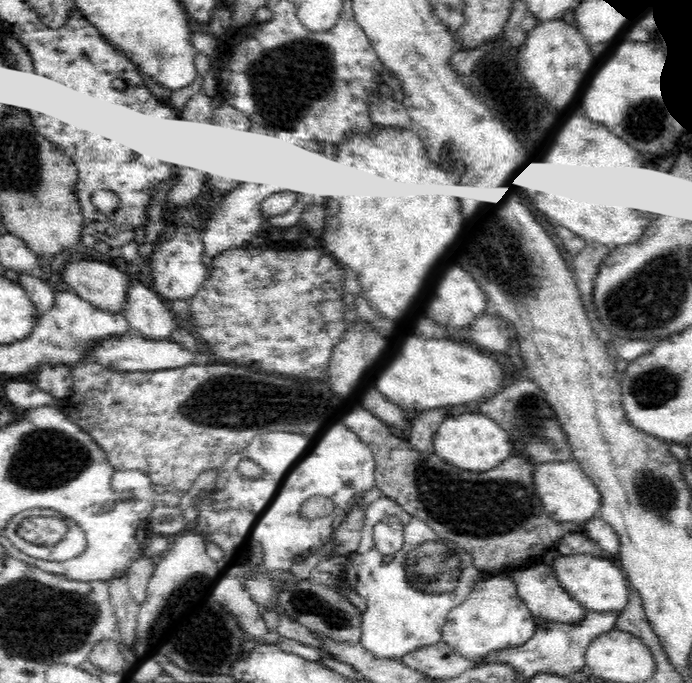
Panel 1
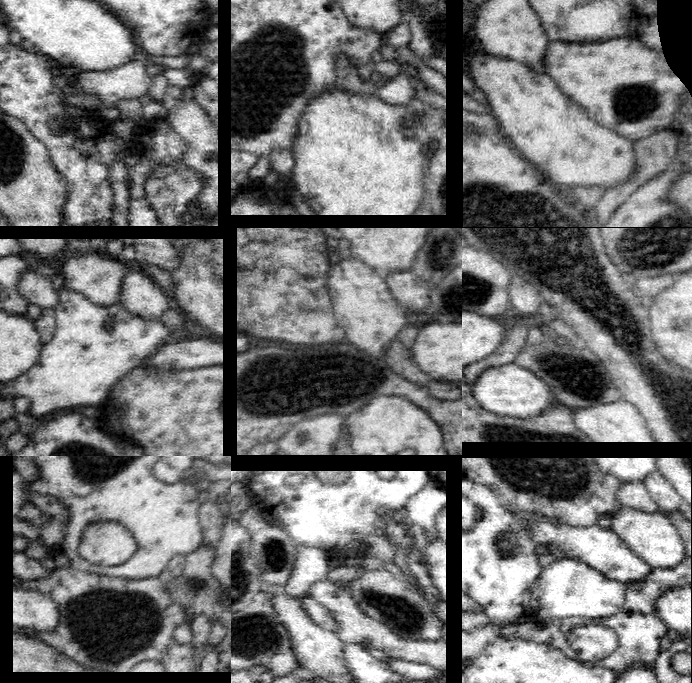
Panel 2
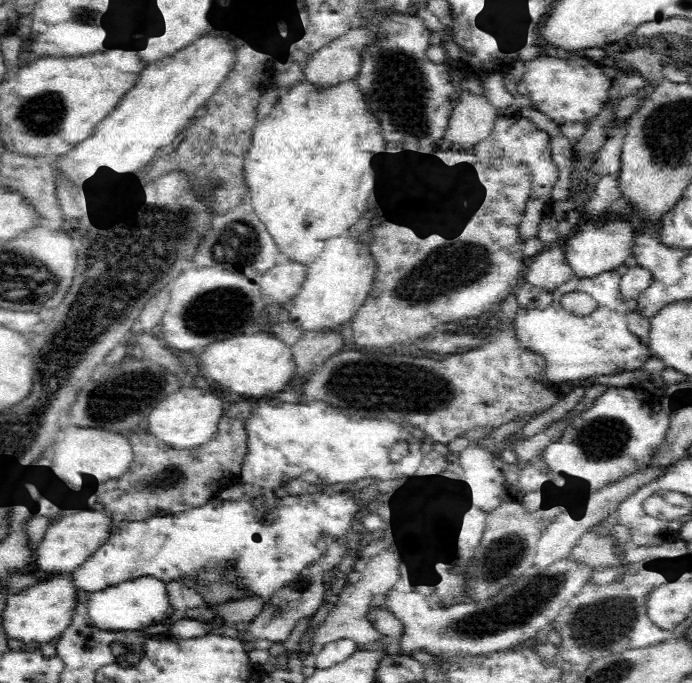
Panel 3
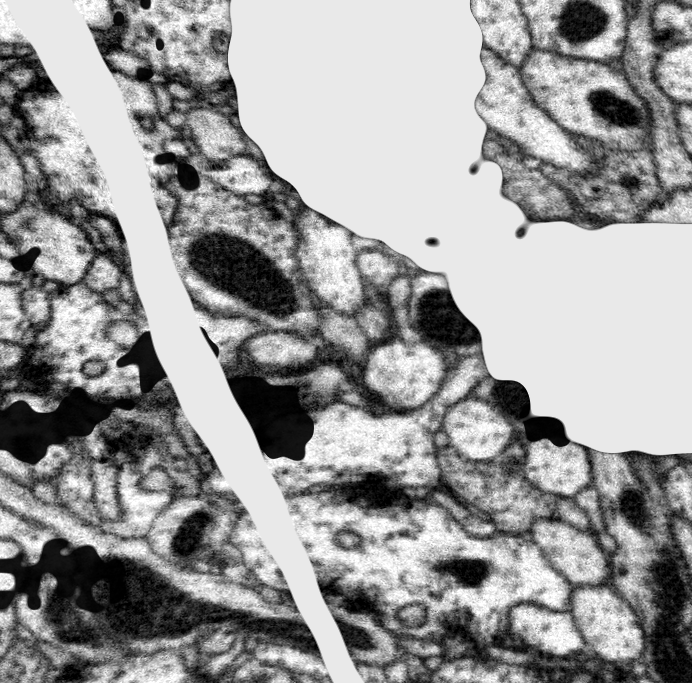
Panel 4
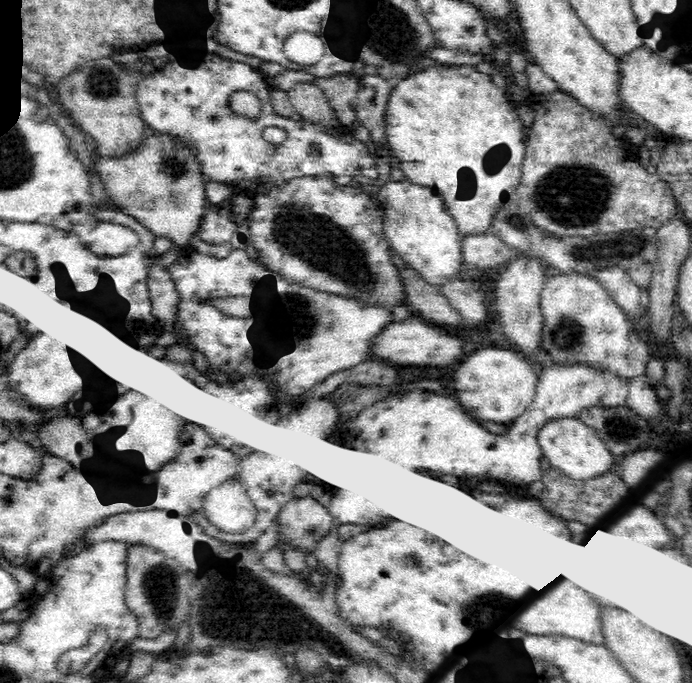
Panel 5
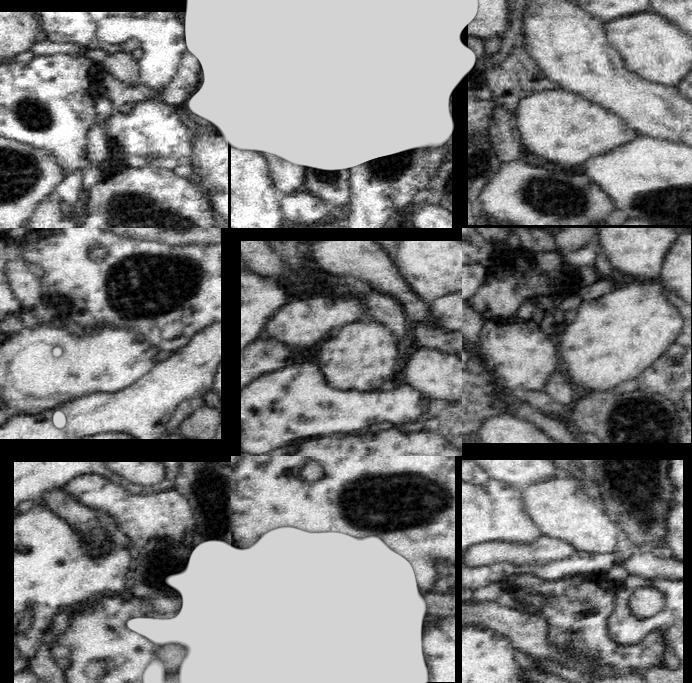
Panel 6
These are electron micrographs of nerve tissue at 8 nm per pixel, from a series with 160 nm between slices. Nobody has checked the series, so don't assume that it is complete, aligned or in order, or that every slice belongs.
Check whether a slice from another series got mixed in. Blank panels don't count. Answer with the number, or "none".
none

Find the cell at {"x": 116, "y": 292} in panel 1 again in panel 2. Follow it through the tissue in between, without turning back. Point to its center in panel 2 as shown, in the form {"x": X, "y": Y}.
{"x": 101, "y": 279}

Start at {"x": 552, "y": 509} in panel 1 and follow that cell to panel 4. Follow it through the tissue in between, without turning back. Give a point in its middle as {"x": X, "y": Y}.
{"x": 558, "y": 466}

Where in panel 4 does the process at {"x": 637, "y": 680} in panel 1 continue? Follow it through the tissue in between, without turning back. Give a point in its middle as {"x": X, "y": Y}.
{"x": 608, "y": 625}

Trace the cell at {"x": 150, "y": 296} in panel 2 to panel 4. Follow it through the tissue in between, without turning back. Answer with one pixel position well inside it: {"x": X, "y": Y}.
{"x": 103, "y": 275}

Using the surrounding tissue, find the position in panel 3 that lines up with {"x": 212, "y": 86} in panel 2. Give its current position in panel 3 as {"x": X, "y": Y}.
{"x": 454, "y": 89}

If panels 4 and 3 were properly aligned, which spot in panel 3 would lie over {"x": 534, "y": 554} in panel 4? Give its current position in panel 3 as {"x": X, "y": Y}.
{"x": 132, "y": 533}

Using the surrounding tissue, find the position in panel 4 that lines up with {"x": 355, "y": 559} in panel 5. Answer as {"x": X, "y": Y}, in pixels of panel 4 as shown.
{"x": 243, "y": 536}

